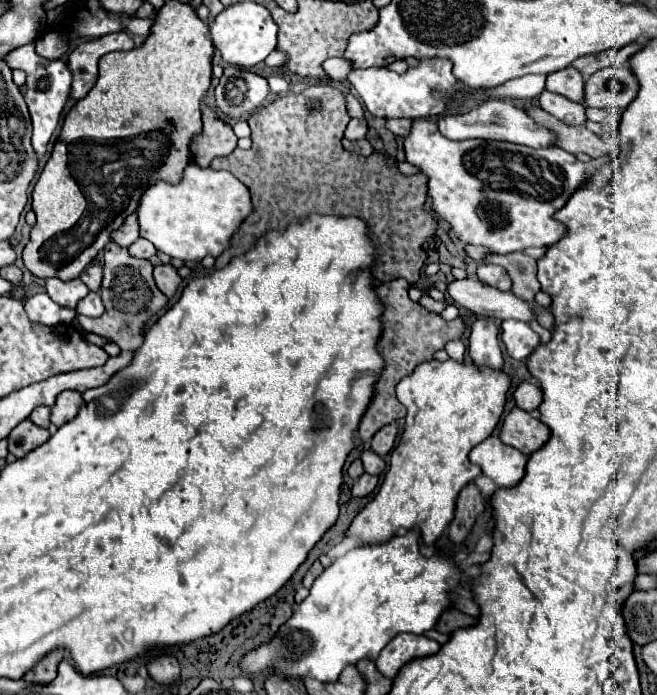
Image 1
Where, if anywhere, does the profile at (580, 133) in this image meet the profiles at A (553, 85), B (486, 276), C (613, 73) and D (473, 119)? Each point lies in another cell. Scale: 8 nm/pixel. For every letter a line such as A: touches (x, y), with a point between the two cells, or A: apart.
A: apart
B: apart
C: apart
D: touches (544, 125)

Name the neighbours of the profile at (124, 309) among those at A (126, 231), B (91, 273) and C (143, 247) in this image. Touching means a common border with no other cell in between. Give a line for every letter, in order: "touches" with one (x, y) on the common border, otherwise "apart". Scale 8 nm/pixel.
A: touches (118, 244)
B: touches (102, 277)
C: touches (135, 256)

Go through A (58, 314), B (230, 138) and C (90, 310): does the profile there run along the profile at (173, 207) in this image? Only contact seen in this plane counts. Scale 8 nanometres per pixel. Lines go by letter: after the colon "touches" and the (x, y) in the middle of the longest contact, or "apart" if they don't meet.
A: apart
B: touches (198, 164)
C: apart

